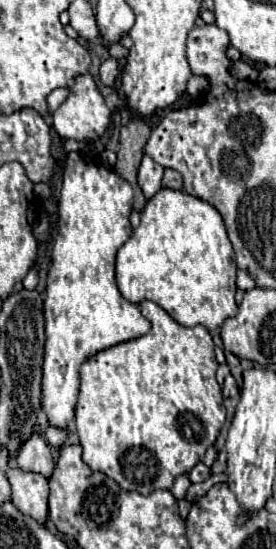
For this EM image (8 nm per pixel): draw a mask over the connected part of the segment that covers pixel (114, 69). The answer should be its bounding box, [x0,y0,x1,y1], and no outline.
[101,58,119,86]

